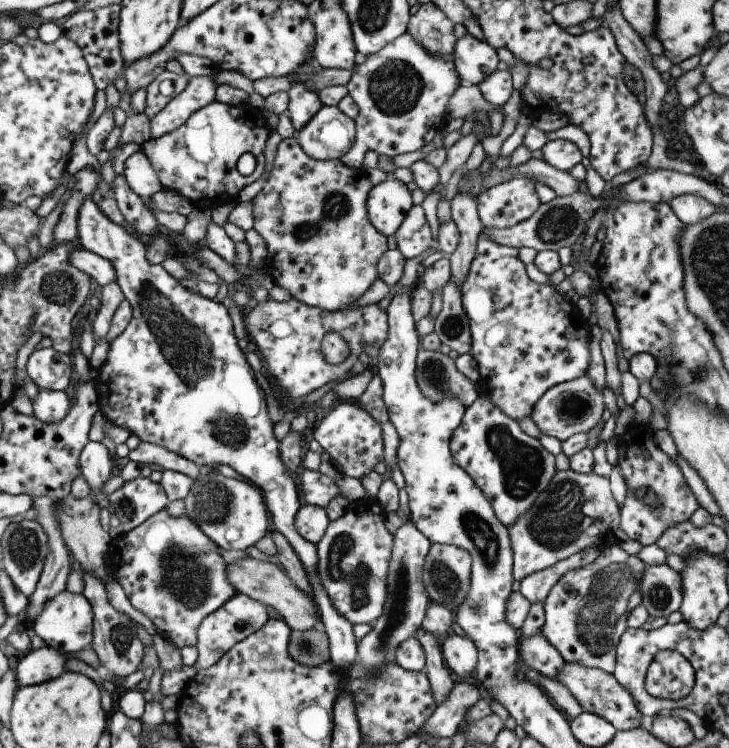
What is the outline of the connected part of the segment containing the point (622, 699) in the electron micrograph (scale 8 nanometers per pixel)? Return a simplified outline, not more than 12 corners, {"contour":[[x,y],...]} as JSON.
{"contour":[[564,664],[556,680],[617,731],[645,717],[614,674]]}

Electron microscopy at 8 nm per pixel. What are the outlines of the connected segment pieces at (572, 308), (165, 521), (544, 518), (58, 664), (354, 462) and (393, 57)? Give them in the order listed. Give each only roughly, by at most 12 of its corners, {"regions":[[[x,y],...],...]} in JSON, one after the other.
{"regions":[[[479,234],[470,354],[515,421],[586,375],[590,326]],[[162,508],[111,538],[114,578],[181,649],[238,593],[222,548]],[[556,471],[506,526],[513,580],[624,534],[610,479]],[[50,646],[32,649],[16,666],[18,686],[54,680],[68,658]],[[356,401],[320,418],[313,437],[361,480],[383,461],[380,423]],[[408,32],[347,84],[359,113],[341,162],[426,146],[461,86]]]}

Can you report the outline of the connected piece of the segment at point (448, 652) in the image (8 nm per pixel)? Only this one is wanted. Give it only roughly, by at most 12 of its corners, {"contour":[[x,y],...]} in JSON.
{"contour":[[448,634],[441,645],[449,670],[472,679],[478,662],[476,645]]}

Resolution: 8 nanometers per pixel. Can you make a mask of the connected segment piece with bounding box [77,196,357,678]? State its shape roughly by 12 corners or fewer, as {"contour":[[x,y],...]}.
{"contour":[[78,212],[132,320],[92,380],[103,416],[259,488],[304,564],[334,670],[357,639],[328,598],[264,390],[222,303]]}

